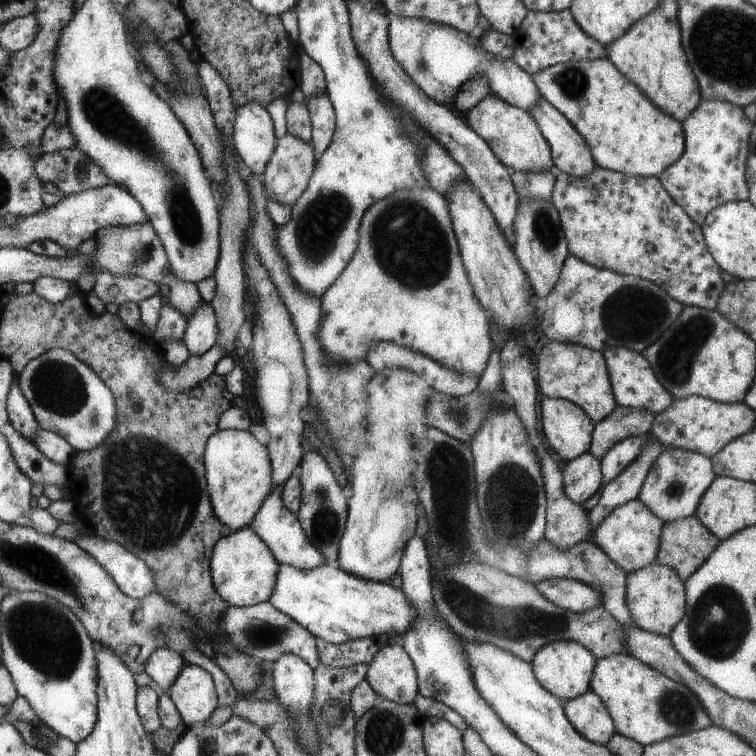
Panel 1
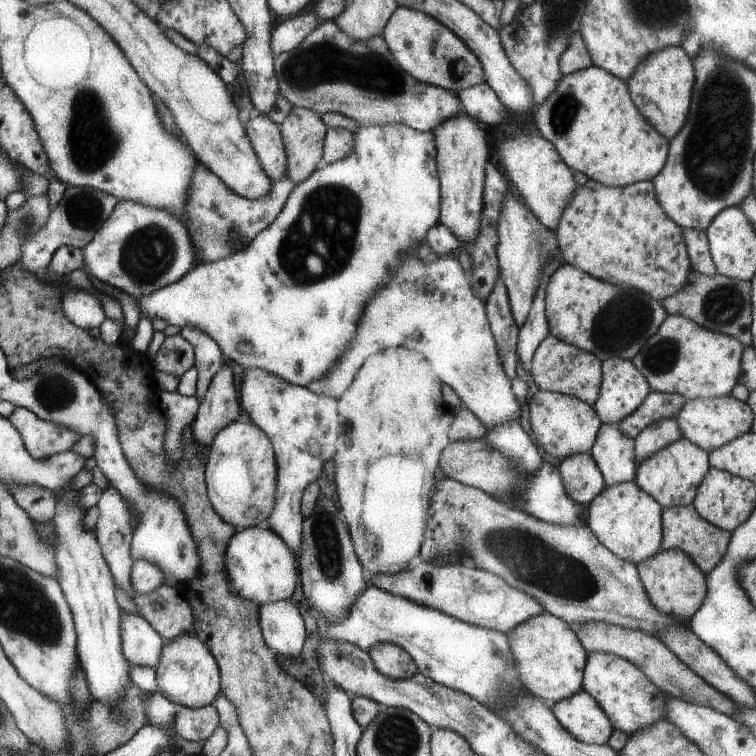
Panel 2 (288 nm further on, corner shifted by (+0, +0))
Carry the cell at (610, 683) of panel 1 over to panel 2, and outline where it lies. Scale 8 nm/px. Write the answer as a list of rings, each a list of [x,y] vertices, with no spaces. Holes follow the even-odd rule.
[[[595,652],[587,656],[583,670],[583,692],[587,692],[597,702],[597,706],[609,718],[613,730],[619,730],[625,736],[647,730],[653,724],[659,724],[659,720],[667,720],[669,696],[651,684],[651,680],[647,680],[639,668],[613,654]]]

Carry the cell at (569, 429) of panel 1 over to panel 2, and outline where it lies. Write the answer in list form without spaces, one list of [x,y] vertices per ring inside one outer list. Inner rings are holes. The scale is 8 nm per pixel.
[[[537,390],[533,394],[533,398],[529,400],[529,410],[531,410],[533,438],[535,438],[537,446],[541,446],[547,454],[563,460],[573,454],[589,454],[591,452],[597,432],[601,428],[599,414],[595,412],[593,406],[589,406],[581,400],[575,400],[571,396]]]

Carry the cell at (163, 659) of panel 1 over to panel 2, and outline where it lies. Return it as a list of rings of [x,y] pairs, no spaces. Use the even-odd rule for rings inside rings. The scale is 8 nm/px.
[[[123,616],[123,654],[131,668],[151,668],[163,660],[163,650],[173,642],[171,638],[161,638],[143,616]]]

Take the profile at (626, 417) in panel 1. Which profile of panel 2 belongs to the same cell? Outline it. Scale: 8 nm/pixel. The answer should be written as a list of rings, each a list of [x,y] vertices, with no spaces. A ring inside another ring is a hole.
[[[649,392],[645,396],[645,400],[633,410],[633,414],[623,416],[617,424],[611,422],[611,426],[617,426],[617,430],[627,436],[627,438],[635,438],[639,436],[639,432],[643,432],[643,428],[647,428],[649,424],[655,424],[659,420],[673,420],[677,416],[677,412],[681,410],[681,406],[687,400],[683,400],[677,394],[661,394],[661,392]]]

